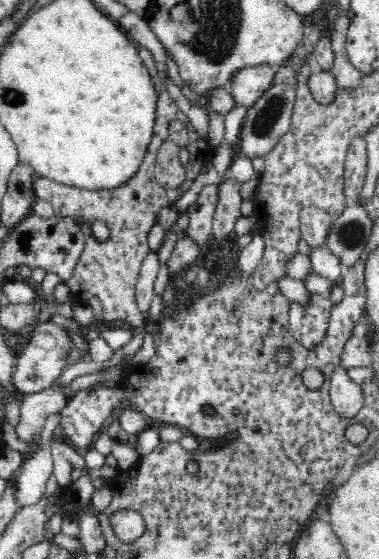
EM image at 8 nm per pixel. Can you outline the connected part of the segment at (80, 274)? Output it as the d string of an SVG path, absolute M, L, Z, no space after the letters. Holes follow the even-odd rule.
M138 47L144 67L148 69L154 91L156 93L156 112L152 136L147 144L146 152L139 164L138 172L130 180L112 189L82 189L69 185L58 184L50 178L34 175L32 187L36 199L44 199L54 208L56 215L62 215L74 219L80 223L82 234L85 236L85 247L79 256L70 278L66 280L69 290L78 303L83 303L90 307L95 314L95 319L99 325L120 324L132 331L142 325L142 314L139 314L137 301L135 300L135 286L142 262L151 251L148 247L147 236L151 228L158 224L158 214L160 210L170 204L174 204L184 193L190 190L194 184L200 168L205 161L210 160L212 152L206 138L201 138L193 133L191 124L186 115L179 109L176 102L168 92L168 88L162 85L154 59L150 52L143 47ZM170 120L180 120L191 130L190 144L185 146L187 150L188 162L185 164L186 180L178 188L164 188L155 178L155 158L158 148L162 142L168 139L167 126ZM92 219L106 221L110 227L110 240L106 242L95 242L91 238L91 232L87 228L87 222Z

